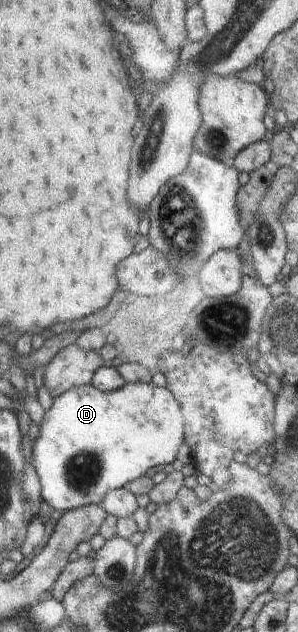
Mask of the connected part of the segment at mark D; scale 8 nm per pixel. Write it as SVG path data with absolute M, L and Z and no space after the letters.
M125 382L121 389L111 392L103 392L91 384L69 389L54 398L51 408L44 411L43 421L33 432L36 440L32 458L40 479L42 501L62 513L85 505L100 505L109 491L127 487L127 483L153 467L173 463L184 441L183 431L183 413L167 388L153 383Z

